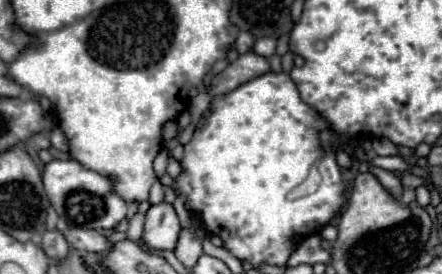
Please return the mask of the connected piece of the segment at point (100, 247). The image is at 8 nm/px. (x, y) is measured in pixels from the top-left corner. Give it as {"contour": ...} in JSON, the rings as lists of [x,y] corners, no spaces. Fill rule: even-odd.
{"contour":[[[75,228],[75,230],[67,230],[65,238],[67,238],[67,242],[77,252],[99,252],[99,254],[107,254],[113,248],[113,242],[105,234],[101,234],[97,230]]]}

